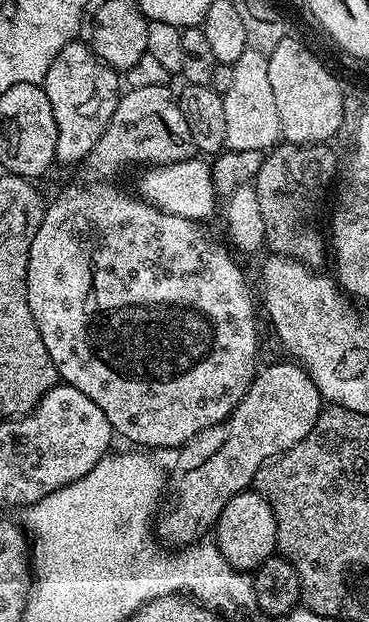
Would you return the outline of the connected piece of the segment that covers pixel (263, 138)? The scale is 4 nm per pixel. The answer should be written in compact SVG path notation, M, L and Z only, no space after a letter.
M247 47L233 66L231 89L223 93L226 148L269 151L281 137L279 114L269 85L267 55Z

